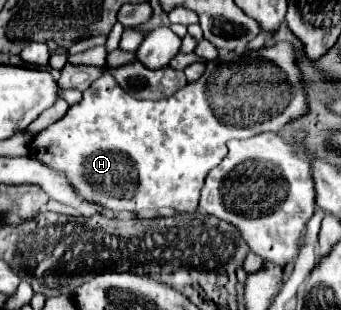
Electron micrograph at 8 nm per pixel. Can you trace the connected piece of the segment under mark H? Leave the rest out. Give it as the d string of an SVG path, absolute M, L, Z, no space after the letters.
M282 40L258 50L218 54L218 58L206 62L202 78L188 82L168 100L148 102L130 98L130 94L110 78L110 72L104 70L102 76L84 90L80 104L70 106L58 122L34 136L28 146L28 156L44 166L64 172L66 180L82 200L106 210L138 214L142 210L172 208L176 212L192 212L198 208L206 174L226 156L228 140L252 138L262 132L280 132L286 124L308 112L308 96L302 72L296 66L294 46Z

